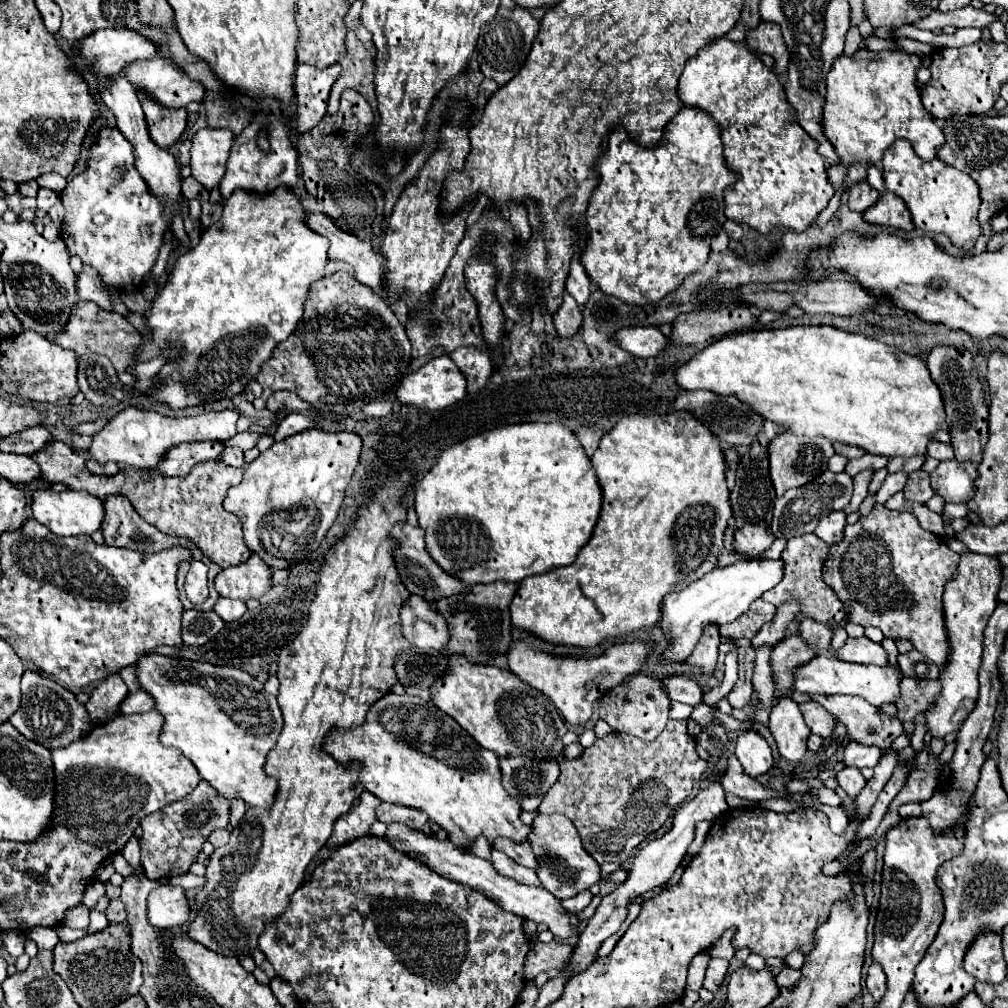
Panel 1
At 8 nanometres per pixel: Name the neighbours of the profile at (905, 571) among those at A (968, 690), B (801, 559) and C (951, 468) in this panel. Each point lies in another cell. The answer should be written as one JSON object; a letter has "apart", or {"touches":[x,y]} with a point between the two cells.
{"A":{"touches":[943,613]},"B":{"touches":[826,582]},"C":"apart"}

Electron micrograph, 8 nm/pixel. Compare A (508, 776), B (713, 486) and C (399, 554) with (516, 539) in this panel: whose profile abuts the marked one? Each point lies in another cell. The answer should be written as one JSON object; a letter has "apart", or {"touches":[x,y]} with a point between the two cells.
{"A":"apart","B":{"touches":[590,534]},"C":{"touches":[436,562]}}

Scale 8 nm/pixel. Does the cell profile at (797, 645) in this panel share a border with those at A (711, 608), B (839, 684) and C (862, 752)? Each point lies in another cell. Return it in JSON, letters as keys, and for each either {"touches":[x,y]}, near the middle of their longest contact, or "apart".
{"A":"apart","B":{"touches":[795,667]},"C":"apart"}

